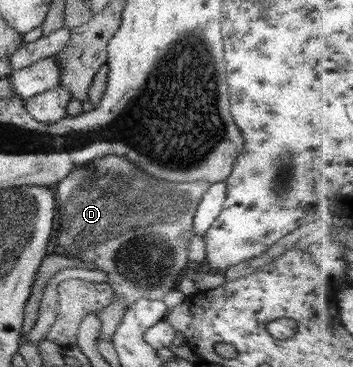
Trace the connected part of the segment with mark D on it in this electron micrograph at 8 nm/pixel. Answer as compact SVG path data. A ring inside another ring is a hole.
M109 155L99 158L94 165L73 169L56 185L57 216L60 219L58 244L68 252L67 256L95 263L99 270L108 274L108 284L112 287L116 302L98 312L101 320L98 342L112 340L128 308L142 298L164 300L169 291L177 290L184 270L192 266L188 259L188 248L191 239L196 235L194 216L203 194L210 187L210 182L157 180L135 168L135 164L131 164L129 160Z

